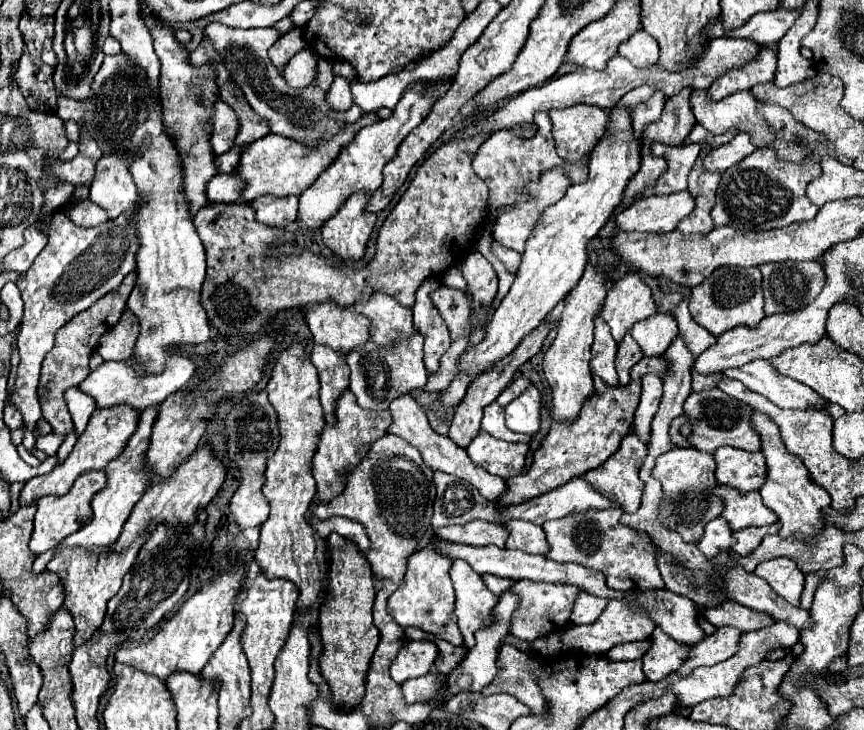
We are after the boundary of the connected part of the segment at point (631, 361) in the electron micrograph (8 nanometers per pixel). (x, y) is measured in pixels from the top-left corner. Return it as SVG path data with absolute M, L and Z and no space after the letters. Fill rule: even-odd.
M626 334L622 344L618 346L618 356L616 356L616 370L618 370L622 386L626 386L630 382L630 370L636 362L640 362L640 358L642 358L640 346L634 342L634 338L630 334Z

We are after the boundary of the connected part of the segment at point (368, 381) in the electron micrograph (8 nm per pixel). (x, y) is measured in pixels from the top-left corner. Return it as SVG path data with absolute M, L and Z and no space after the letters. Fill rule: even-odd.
M412 334L408 340L398 342L392 350L378 346L376 342L368 342L364 348L354 348L348 356L350 368L350 392L356 396L358 406L366 410L388 410L390 402L398 396L408 394L410 390L424 388L428 380L428 372L422 360L424 336Z

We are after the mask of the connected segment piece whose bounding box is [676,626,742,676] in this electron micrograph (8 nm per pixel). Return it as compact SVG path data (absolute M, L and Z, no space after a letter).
M732 626L718 628L716 634L706 636L702 642L698 642L698 646L690 648L690 658L676 670L676 674L686 676L694 668L714 666L714 664L734 656L734 652L738 650L740 636L742 636L742 632L738 628L732 628Z

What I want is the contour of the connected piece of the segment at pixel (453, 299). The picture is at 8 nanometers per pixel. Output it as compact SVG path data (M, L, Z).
M442 286L432 294L432 300L436 308L440 310L440 316L446 320L446 326L452 332L452 340L466 338L470 328L470 300L462 290Z

